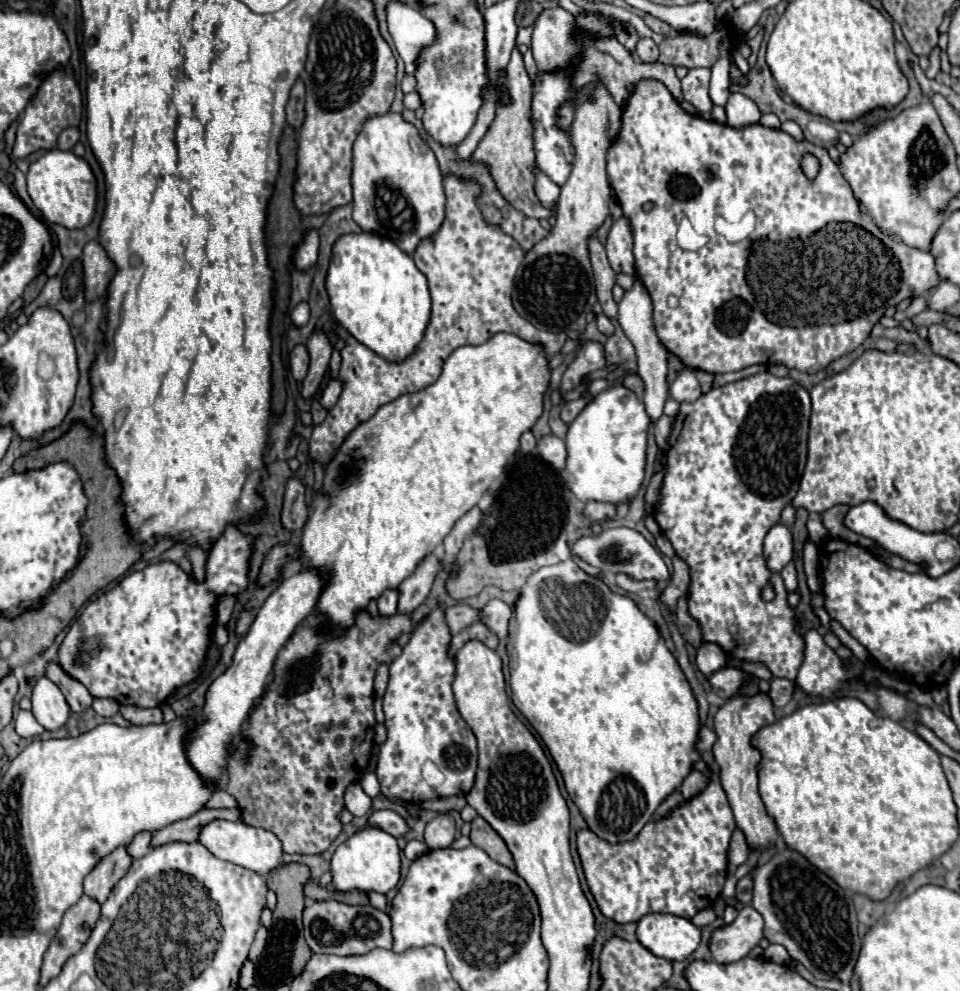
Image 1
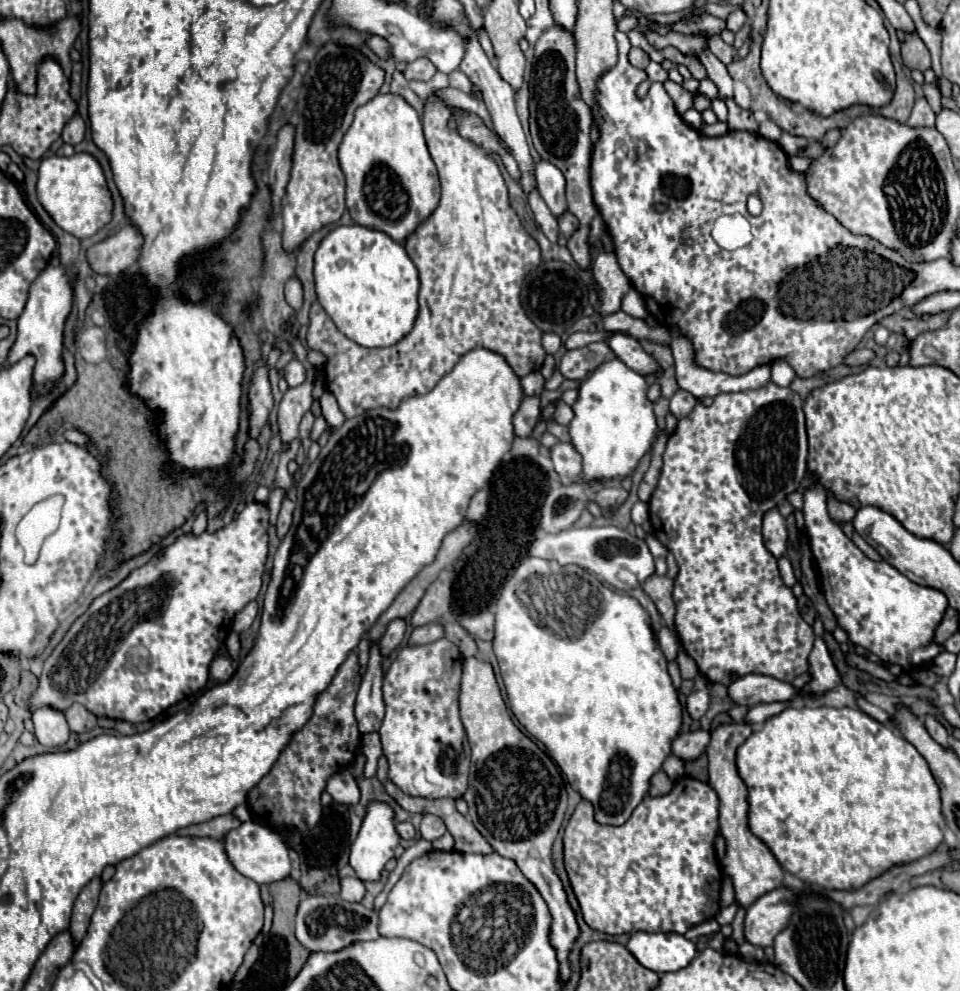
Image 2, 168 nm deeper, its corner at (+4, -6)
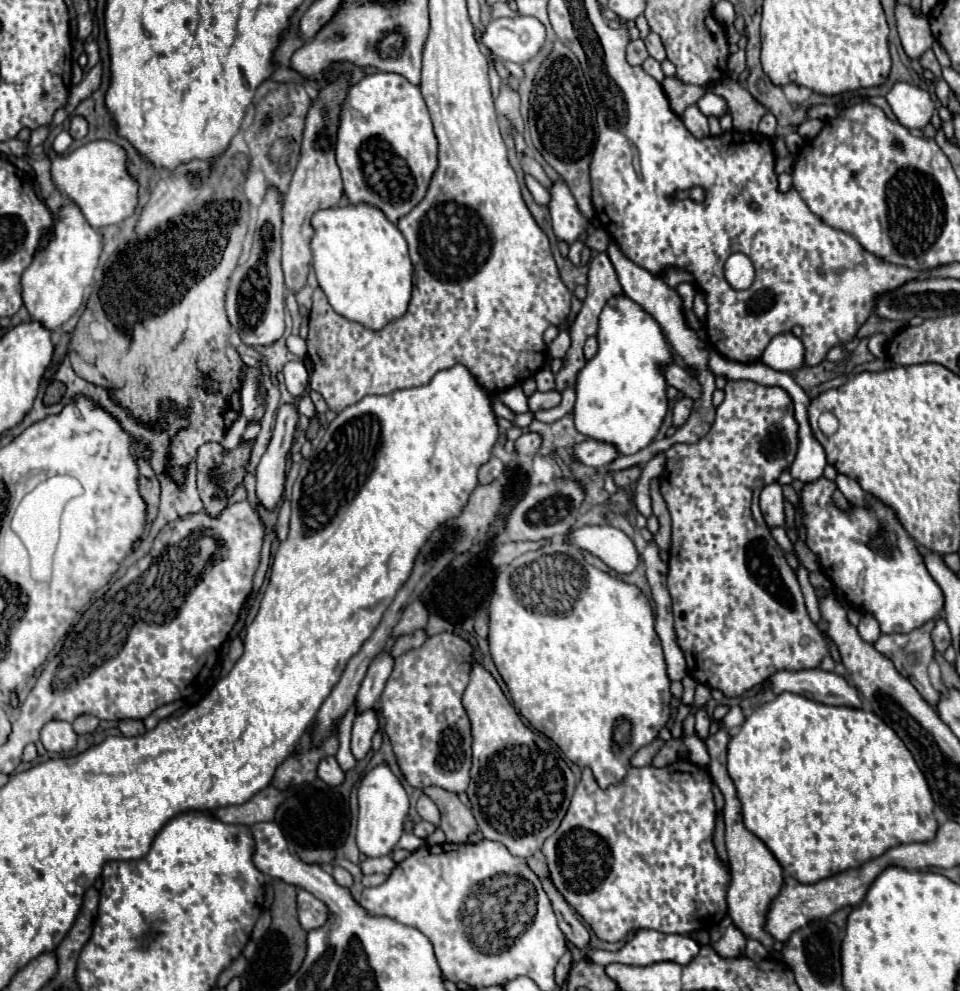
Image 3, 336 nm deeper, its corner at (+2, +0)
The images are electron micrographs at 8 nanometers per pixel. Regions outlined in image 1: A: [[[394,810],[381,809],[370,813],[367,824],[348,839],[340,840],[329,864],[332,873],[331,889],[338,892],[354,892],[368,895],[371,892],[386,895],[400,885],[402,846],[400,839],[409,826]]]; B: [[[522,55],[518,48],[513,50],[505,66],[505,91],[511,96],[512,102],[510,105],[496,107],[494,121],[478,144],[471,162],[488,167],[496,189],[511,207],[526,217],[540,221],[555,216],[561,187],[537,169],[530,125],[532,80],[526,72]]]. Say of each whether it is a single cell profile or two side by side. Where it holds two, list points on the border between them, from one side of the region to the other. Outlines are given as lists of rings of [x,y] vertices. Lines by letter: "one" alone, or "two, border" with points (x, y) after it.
A: two, border (365, 827), (377, 827), (390, 833), (398, 840)
B: two, border (537, 169), (534, 183), (535, 196), (545, 208), (554, 210)

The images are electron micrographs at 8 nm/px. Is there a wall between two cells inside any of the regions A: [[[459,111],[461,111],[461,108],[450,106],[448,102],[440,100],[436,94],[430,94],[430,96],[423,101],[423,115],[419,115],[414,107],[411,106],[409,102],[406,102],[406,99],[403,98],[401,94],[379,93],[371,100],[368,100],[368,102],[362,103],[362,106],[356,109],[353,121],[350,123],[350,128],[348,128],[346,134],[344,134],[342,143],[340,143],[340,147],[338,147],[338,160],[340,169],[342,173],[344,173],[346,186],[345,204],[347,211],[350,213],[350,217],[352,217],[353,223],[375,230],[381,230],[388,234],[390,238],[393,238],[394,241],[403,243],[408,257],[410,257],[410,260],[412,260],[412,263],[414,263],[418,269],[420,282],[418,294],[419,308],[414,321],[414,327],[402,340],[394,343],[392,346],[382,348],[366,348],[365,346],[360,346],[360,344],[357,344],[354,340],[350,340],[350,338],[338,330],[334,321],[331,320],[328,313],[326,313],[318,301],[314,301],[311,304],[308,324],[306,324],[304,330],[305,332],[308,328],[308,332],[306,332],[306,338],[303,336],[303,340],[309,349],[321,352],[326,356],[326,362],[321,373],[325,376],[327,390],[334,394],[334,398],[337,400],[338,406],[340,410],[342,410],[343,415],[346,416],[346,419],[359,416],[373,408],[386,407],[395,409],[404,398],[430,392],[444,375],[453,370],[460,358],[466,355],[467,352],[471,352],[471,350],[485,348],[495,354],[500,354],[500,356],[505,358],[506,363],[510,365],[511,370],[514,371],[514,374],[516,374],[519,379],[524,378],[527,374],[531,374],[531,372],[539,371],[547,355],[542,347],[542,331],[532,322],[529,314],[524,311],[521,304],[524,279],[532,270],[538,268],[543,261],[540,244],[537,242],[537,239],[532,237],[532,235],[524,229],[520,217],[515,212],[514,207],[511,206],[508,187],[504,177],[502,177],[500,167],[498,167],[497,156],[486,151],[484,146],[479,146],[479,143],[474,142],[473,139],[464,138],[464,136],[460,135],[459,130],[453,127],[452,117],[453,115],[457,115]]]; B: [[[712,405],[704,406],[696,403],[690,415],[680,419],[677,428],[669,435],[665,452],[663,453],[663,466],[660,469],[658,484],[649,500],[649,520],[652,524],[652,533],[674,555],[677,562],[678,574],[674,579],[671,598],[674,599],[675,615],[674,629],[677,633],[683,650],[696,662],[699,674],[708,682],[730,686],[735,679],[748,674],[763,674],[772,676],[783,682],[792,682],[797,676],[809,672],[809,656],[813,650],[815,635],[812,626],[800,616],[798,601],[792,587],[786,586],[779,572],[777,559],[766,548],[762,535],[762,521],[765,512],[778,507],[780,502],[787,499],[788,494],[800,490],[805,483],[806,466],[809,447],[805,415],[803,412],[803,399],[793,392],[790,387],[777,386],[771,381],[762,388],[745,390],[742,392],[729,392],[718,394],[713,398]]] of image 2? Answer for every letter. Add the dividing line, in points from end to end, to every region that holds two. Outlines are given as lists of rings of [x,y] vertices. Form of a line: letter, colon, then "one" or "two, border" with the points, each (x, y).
A: two, border (421, 115), (422, 132), (427, 149), (436, 167), (440, 196), (434, 209), (403, 242)
B: one

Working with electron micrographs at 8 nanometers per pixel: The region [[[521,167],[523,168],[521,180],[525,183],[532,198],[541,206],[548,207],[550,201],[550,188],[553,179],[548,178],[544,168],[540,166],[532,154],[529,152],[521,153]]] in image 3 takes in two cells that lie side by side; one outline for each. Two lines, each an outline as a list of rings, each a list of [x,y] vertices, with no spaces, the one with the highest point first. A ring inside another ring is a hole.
[[[529,152],[521,153],[520,159],[520,165],[523,168],[522,174],[530,174],[548,190],[552,188],[553,179],[548,178],[548,175],[543,170],[544,168],[542,168],[542,166],[540,166],[540,163],[533,158],[532,154]]]
[[[522,174],[521,180],[525,183],[532,198],[534,198],[538,204],[541,204],[541,206],[548,207],[550,191],[530,174]]]

